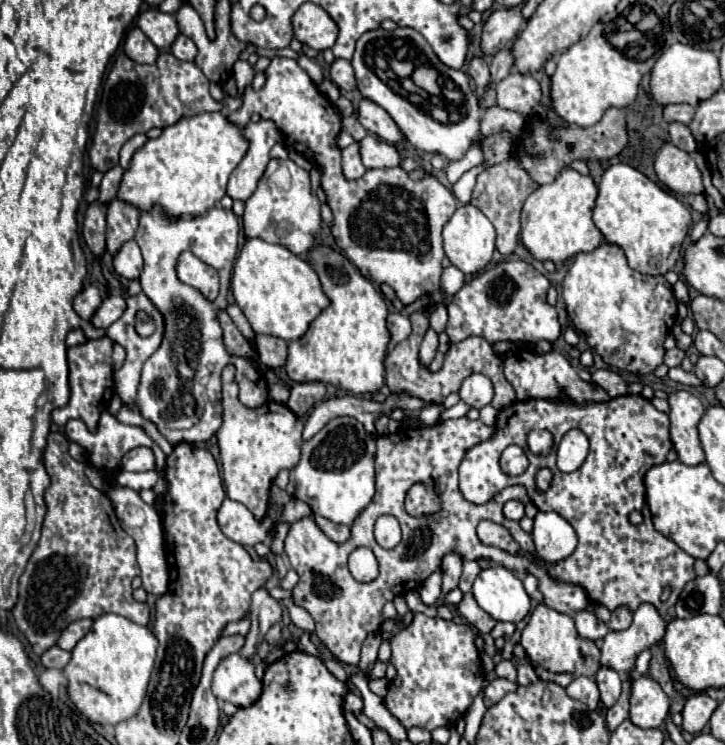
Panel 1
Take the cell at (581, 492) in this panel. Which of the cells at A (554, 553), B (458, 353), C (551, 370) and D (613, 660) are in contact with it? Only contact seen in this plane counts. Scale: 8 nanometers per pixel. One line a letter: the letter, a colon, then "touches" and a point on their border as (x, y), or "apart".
A: touches (572, 528)
B: touches (507, 406)
C: touches (568, 400)
D: touches (654, 608)

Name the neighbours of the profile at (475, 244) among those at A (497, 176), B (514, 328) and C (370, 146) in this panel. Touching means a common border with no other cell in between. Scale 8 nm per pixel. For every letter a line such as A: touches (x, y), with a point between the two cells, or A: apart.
A: touches (490, 222)
B: touches (479, 271)
C: apart

